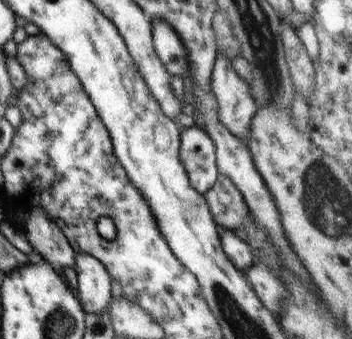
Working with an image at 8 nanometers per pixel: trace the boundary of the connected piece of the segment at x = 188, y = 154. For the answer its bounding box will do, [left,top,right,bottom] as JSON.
[179,126,219,195]

